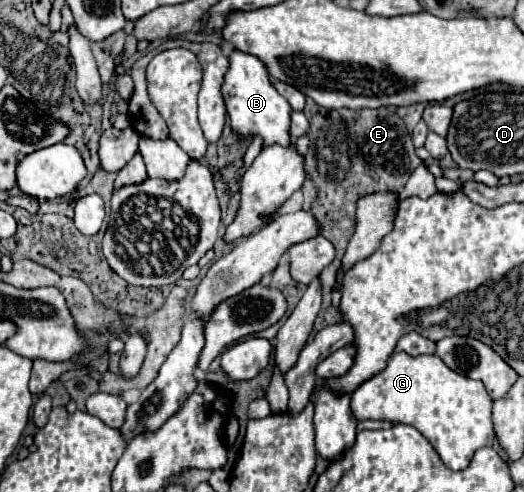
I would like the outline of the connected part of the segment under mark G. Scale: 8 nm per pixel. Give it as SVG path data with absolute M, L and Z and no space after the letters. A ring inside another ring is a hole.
M404 351L390 357L390 365L366 379L350 393L352 413L358 421L382 419L416 427L454 471L464 469L476 449L492 445L492 399L482 381L452 371L438 355L412 357Z

